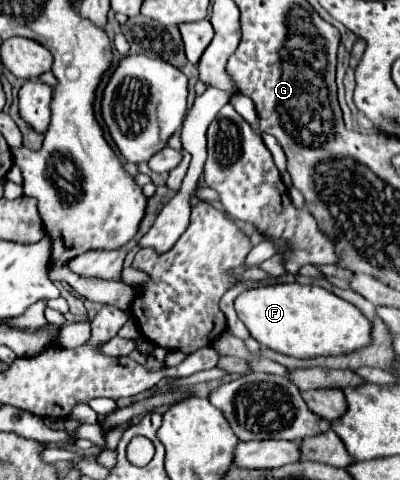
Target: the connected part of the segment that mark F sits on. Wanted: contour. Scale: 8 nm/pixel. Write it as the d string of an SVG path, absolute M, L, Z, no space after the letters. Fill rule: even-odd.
M297 282L259 286L243 292L235 300L235 310L261 346L301 360L351 354L371 342L371 322L361 310L321 286L303 286Z

